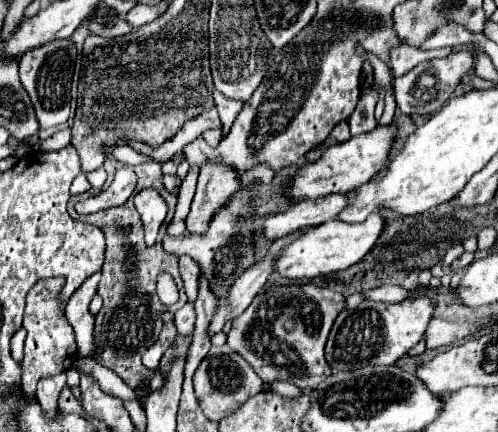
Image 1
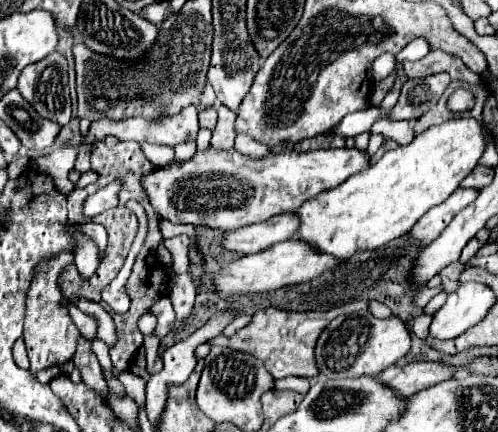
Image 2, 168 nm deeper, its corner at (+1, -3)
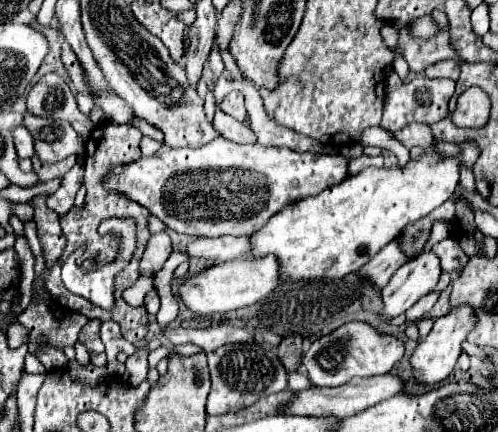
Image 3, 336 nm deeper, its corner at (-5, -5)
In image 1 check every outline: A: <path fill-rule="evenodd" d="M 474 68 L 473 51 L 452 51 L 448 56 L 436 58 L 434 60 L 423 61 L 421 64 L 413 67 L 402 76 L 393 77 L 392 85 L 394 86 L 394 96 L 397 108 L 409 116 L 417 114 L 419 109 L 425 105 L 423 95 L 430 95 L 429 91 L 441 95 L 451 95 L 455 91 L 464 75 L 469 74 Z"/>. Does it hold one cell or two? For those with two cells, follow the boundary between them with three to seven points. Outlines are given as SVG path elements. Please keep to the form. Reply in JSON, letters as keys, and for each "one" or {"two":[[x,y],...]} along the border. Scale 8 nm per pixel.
{"A":"one"}

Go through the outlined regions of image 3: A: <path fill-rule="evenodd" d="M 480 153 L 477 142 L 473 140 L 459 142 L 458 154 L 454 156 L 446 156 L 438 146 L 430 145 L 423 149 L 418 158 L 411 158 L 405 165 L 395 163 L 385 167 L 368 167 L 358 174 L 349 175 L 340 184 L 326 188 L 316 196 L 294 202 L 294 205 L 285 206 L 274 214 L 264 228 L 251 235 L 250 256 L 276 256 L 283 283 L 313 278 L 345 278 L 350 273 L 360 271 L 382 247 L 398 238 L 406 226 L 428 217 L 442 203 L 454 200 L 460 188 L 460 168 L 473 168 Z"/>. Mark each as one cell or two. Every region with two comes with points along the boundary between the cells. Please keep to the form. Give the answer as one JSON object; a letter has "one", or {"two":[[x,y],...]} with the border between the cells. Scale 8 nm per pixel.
{"A":"one"}

